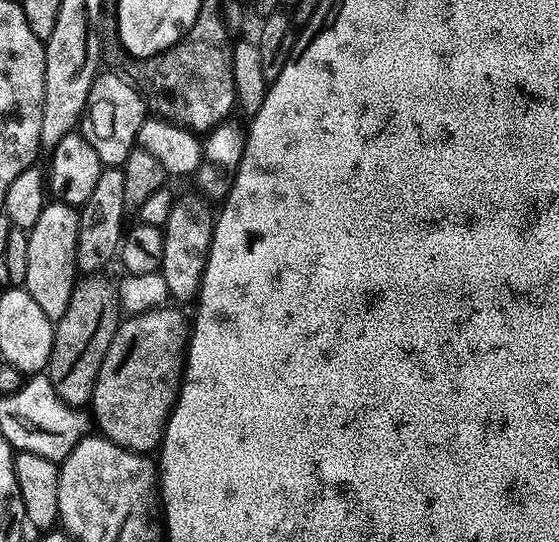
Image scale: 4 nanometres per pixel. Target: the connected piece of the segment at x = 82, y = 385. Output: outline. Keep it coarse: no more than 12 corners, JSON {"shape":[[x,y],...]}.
{"shape":[[93,274],[54,321],[45,374],[90,405],[121,323],[116,285]]}

